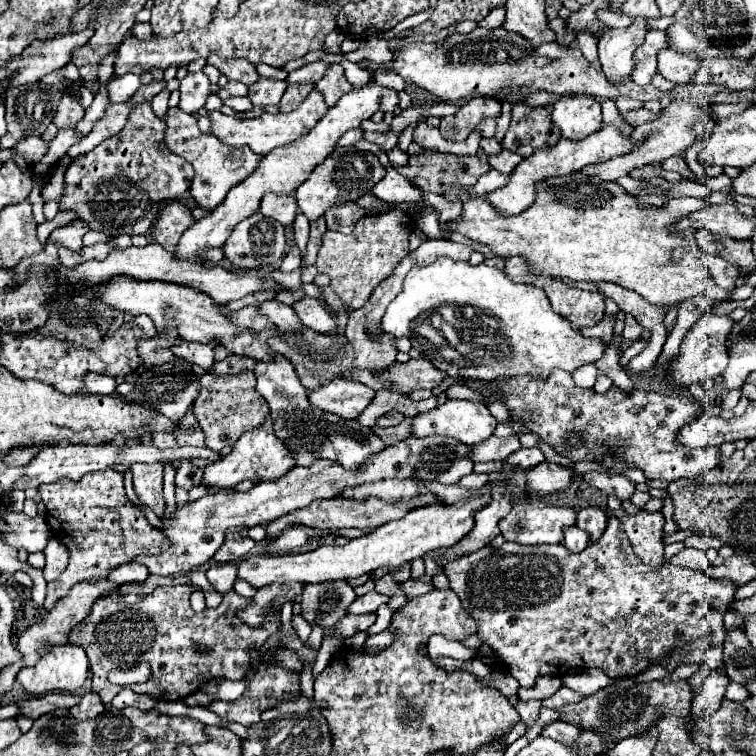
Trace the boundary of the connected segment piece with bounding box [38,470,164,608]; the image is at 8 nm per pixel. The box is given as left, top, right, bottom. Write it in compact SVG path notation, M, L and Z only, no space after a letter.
M116 470L92 472L76 484L70 480L44 484L38 492L48 508L48 524L54 536L60 540L68 538L74 544L68 546L70 562L64 572L54 582L48 582L44 608L52 608L52 604L78 582L106 578L108 568L128 562L128 556L150 550L160 552L160 548L164 548L164 536L158 536L146 516L126 498L124 476Z

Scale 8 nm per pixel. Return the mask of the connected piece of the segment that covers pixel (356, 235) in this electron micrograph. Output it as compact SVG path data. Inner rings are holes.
M388 210L382 214L366 214L350 234L328 230L318 252L318 272L330 276L330 288L350 308L360 308L368 302L372 290L386 280L398 262L408 256L408 236L414 230L414 220L404 210Z

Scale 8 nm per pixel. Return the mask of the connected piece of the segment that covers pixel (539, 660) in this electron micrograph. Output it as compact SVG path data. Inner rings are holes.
M608 520L608 526L606 526L602 538L598 542L590 544L586 550L582 550L578 554L568 552L562 544L554 544L554 546L522 546L522 544L516 544L516 542L504 542L500 548L484 546L484 548L472 552L472 554L464 554L464 556L458 556L456 560L450 560L444 566L444 574L450 580L450 588L462 600L466 612L476 620L476 624L478 624L478 632L476 634L480 636L480 640L492 648L492 652L498 658L500 666L508 674L512 674L518 680L520 686L532 686L538 676L546 676L546 674L566 676L572 670L578 670L578 668L600 668L610 678L636 676L636 674L644 672L646 668L650 668L656 660L662 660L664 656L668 656L674 648L680 648L682 644L692 642L692 640L696 642L696 640L700 640L704 636L708 638L708 646L722 646L724 638L726 638L724 614L728 610L728 604L734 600L734 592L736 592L734 584L728 584L728 580L714 580L706 572L688 570L688 568L680 568L680 566L674 566L674 564L664 564L662 568L654 568L654 566L642 562L640 556L634 554L634 548L632 548L630 540L624 536L624 530L620 528L620 524L616 520Z

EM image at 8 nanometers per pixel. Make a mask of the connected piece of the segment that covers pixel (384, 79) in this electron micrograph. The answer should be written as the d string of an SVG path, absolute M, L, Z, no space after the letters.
M380 74L380 76L374 76L374 80L378 82L378 84L384 84L384 86L388 86L388 88L394 88L394 90L404 90L406 88L406 82L402 80L402 76L396 76L396 74Z

